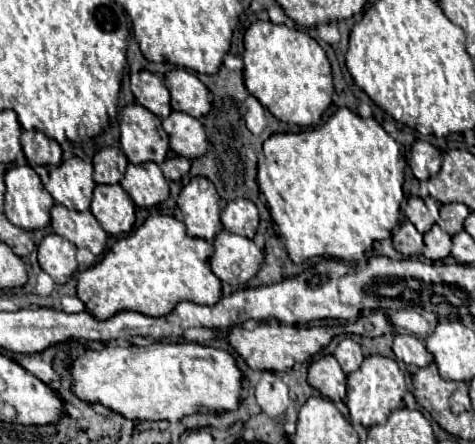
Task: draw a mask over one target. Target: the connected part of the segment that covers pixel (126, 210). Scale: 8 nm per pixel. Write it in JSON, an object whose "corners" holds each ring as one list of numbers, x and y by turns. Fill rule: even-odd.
{"corners":[[97,184,91,212,107,234,129,234,135,224,135,204,119,184]]}

